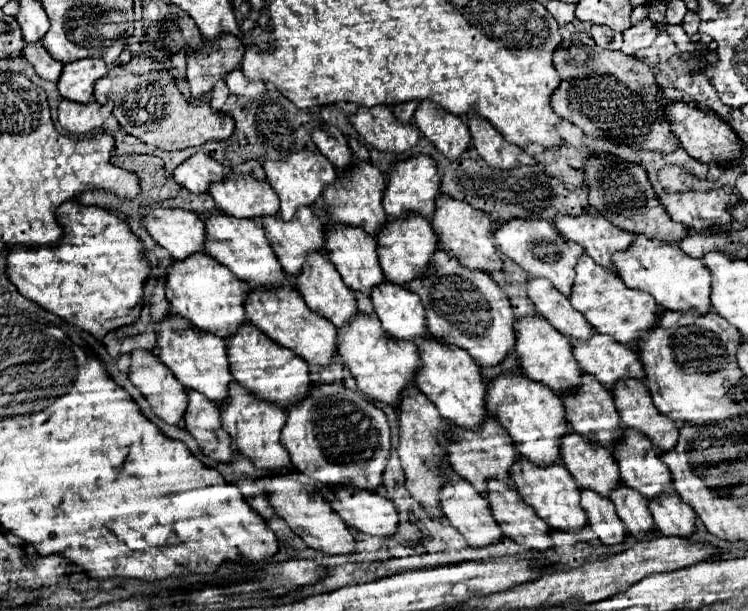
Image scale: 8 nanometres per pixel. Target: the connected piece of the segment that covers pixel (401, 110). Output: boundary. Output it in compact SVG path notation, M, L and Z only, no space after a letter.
M412 100L410 104L394 104L392 110L394 110L394 116L400 120L400 122L410 122L412 116L414 116L414 110L418 108L418 100Z

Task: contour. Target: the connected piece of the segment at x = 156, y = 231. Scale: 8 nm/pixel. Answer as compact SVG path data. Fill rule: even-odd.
M154 208L142 218L142 226L176 260L204 250L204 222L190 210Z

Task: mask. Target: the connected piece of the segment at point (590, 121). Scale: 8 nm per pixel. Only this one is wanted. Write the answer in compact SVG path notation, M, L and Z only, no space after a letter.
M576 32L572 38L562 40L552 58L562 82L552 94L552 110L572 124L580 126L588 136L604 136L614 144L632 148L648 148L658 152L672 152L680 146L664 116L664 108L656 98L662 94L654 80L650 66L634 56L598 48L590 36Z

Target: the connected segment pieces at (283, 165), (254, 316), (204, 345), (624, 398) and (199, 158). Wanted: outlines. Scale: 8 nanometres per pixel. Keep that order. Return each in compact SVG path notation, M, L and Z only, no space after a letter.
M318 150L296 152L286 160L270 160L264 164L264 172L280 198L280 218L284 220L292 220L298 206L314 206L318 196L322 196L324 186L330 186L336 180L336 168Z
M252 288L244 308L250 324L260 328L274 342L294 350L308 364L328 364L336 356L336 326L324 316L318 316L318 312L310 312L300 292L286 292L286 288Z
M168 314L156 328L156 348L160 360L178 376L184 388L196 390L212 402L222 402L226 398L232 374L226 356L226 344L222 338L194 328L186 318L178 314Z
M618 380L618 388L614 388L612 396L624 428L644 432L660 452L676 446L678 424L654 408L650 390L642 380Z
M198 150L194 156L174 168L172 178L186 190L200 194L208 190L210 182L222 180L222 164Z

